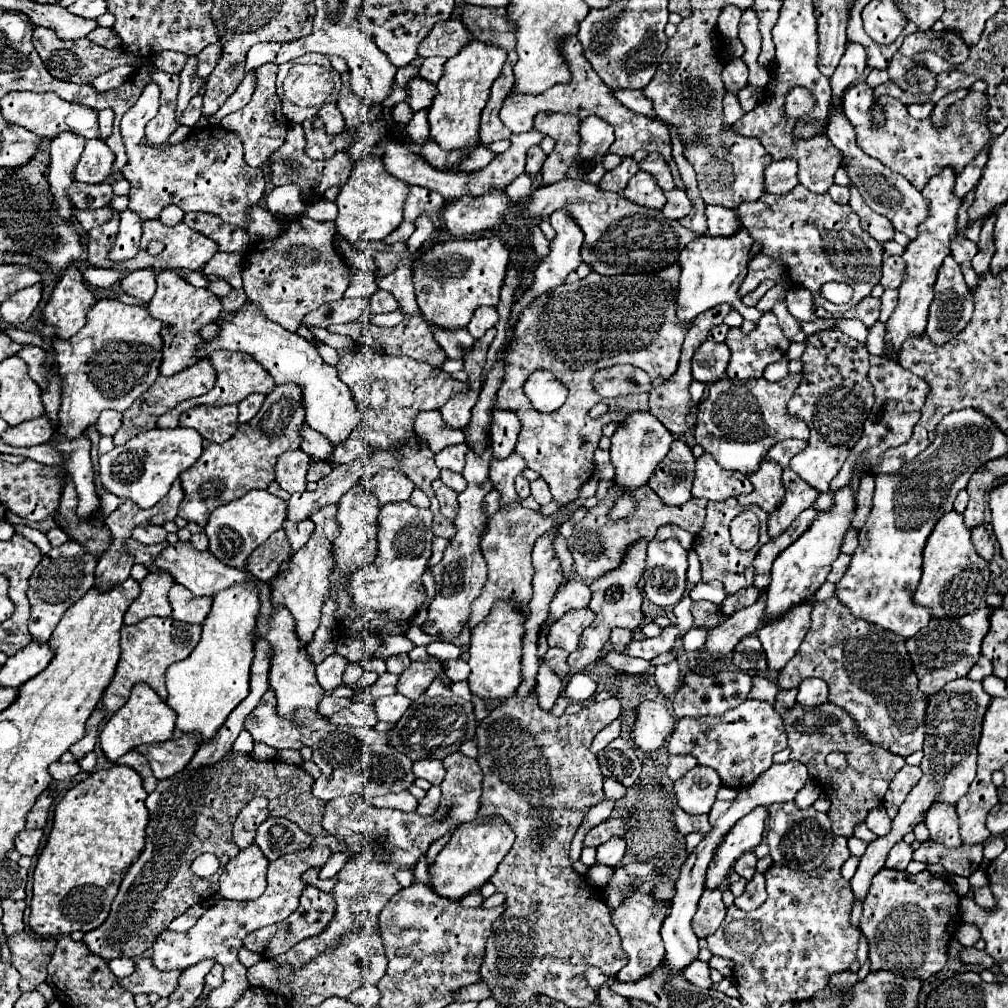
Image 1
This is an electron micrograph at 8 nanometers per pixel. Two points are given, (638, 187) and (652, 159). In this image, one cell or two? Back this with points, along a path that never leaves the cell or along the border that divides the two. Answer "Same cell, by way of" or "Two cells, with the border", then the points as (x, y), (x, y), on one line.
Two cells, with the border (640, 171), (648, 172), (649, 174), (651, 174), (652, 177), (655, 177), (656, 185), (659, 185), (660, 189), (663, 189), (664, 192)

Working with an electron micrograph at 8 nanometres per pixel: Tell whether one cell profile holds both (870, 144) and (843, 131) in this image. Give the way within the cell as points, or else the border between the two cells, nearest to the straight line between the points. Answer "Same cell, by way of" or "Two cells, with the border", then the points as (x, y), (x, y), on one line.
Two cells, with the border (840, 111), (845, 113), (847, 120), (854, 126), (857, 146), (865, 154), (868, 154), (875, 160), (880, 160), (888, 169), (901, 174), (910, 182)

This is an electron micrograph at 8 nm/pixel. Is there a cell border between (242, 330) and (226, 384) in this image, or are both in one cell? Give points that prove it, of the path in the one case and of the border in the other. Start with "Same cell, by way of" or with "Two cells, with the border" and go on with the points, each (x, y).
Two cells, with the border (209, 359), (211, 354), (217, 350), (248, 354), (248, 357), (253, 357), (271, 374), (276, 385)

